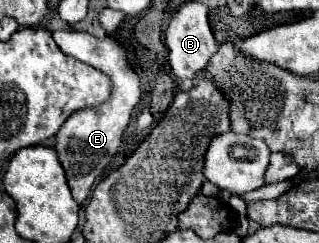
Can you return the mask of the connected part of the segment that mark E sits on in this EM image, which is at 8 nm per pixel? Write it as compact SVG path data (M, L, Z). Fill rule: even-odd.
M55 31L53 39L59 45L59 49L63 49L67 55L103 71L111 79L111 97L105 103L75 111L55 133L53 147L59 155L61 167L65 169L65 177L73 193L73 199L77 203L83 203L89 197L95 179L103 173L103 169L111 163L111 159L121 147L123 131L129 125L131 113L141 99L141 85L139 85L139 77L127 65L123 47L115 39L111 37L97 39L89 33L79 33L79 31Z

